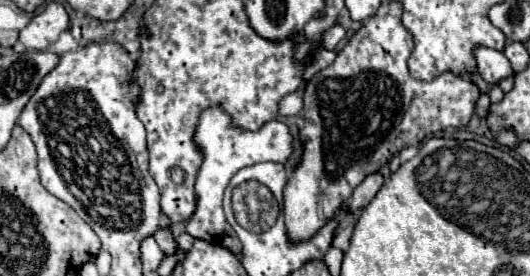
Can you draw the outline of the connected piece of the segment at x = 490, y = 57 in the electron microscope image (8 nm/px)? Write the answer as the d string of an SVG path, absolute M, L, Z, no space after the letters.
M477 47L475 49L475 59L477 59L477 69L479 69L481 77L491 85L497 85L501 79L513 75L511 63L501 51L493 51L493 49L487 49L487 47Z

